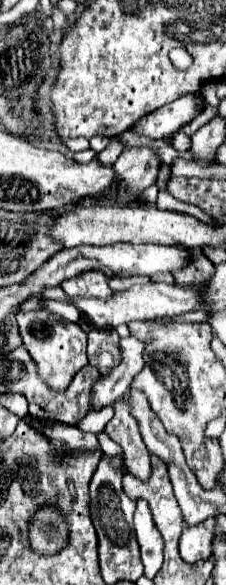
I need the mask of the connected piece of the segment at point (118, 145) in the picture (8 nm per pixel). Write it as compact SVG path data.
M112 138L110 144L108 144L96 158L98 158L102 164L112 164L112 162L122 154L122 150L124 150L122 142L120 142L118 138Z

